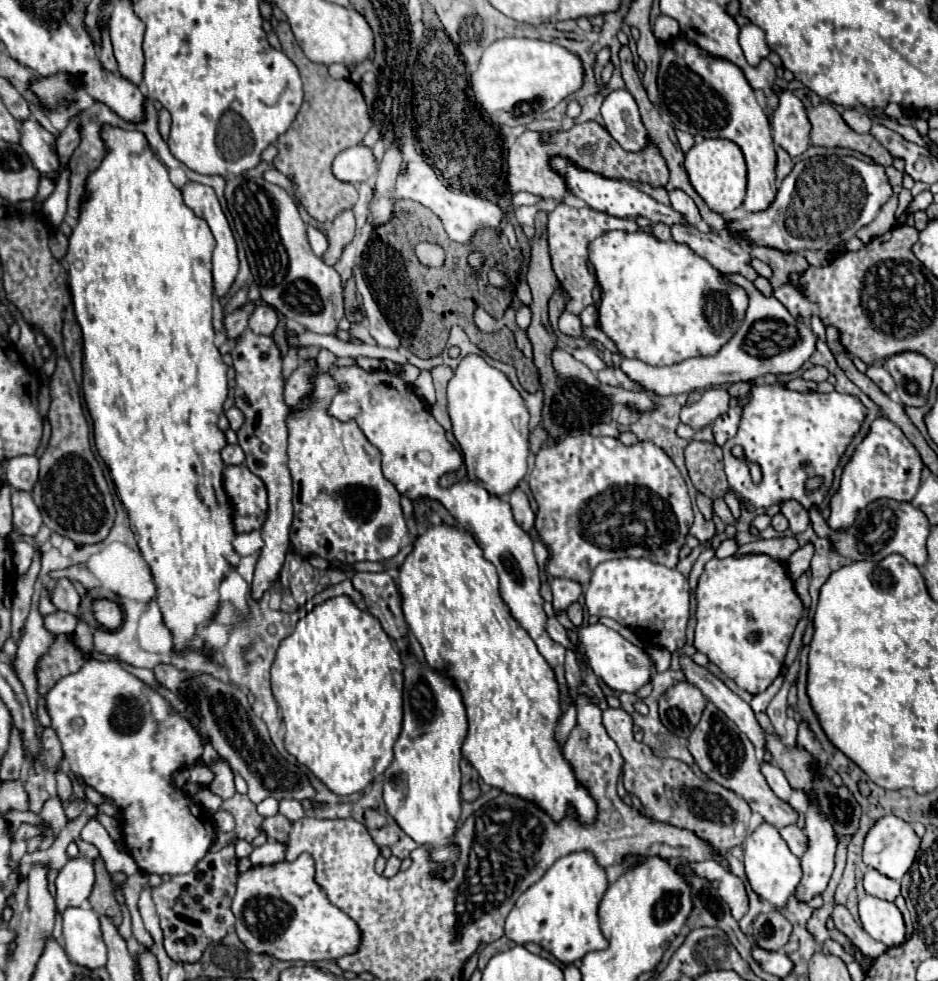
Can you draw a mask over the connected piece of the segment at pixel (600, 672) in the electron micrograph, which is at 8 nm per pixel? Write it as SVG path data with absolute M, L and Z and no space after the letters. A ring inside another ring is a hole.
M589 624L589 626L579 628L579 638L581 638L581 644L585 646L585 654L589 658L591 670L611 690L635 694L641 686L649 684L653 680L653 676L657 674L655 662L651 660L651 656L649 656L649 652L645 648L631 644L619 632L603 626L603 624Z

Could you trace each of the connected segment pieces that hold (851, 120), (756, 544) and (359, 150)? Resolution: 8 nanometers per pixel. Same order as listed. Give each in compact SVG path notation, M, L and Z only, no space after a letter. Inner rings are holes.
M847 108L843 112L843 120L859 134L865 134L871 130L871 118L865 114L865 110L857 110L857 108Z
M781 536L781 538L771 538L771 540L753 540L749 544L739 546L735 556L747 556L747 554L767 554L777 562L785 562L795 550L799 548L797 540L793 536Z
M353 146L343 150L335 160L333 160L333 176L341 182L363 182L371 180L377 172L375 158L369 148L365 146Z

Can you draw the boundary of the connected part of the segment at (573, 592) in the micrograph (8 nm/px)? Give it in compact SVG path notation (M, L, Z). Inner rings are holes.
M553 578L551 590L553 590L553 608L557 614L565 612L569 604L575 604L581 596L581 584L567 578Z

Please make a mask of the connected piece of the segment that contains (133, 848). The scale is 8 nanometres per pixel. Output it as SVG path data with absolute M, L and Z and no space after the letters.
M87 658L85 666L61 678L45 700L71 772L83 776L117 808L127 852L139 870L159 876L189 872L213 844L215 828L191 796L171 784L171 776L201 758L199 732L157 690L117 662Z

